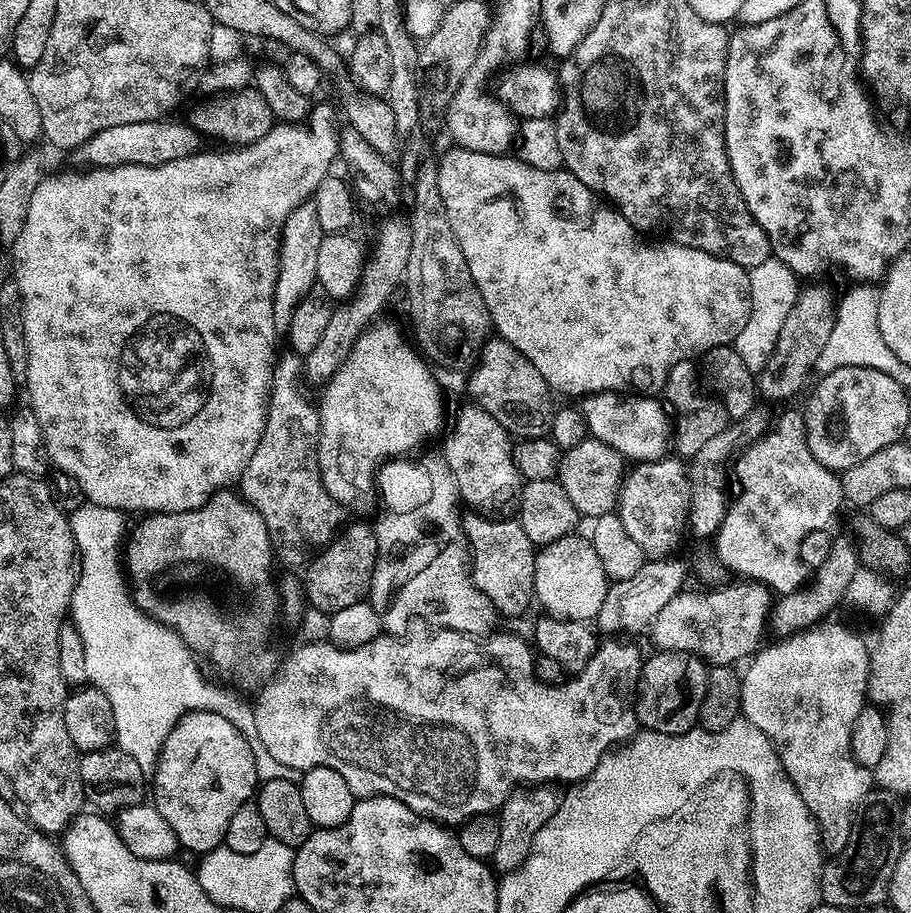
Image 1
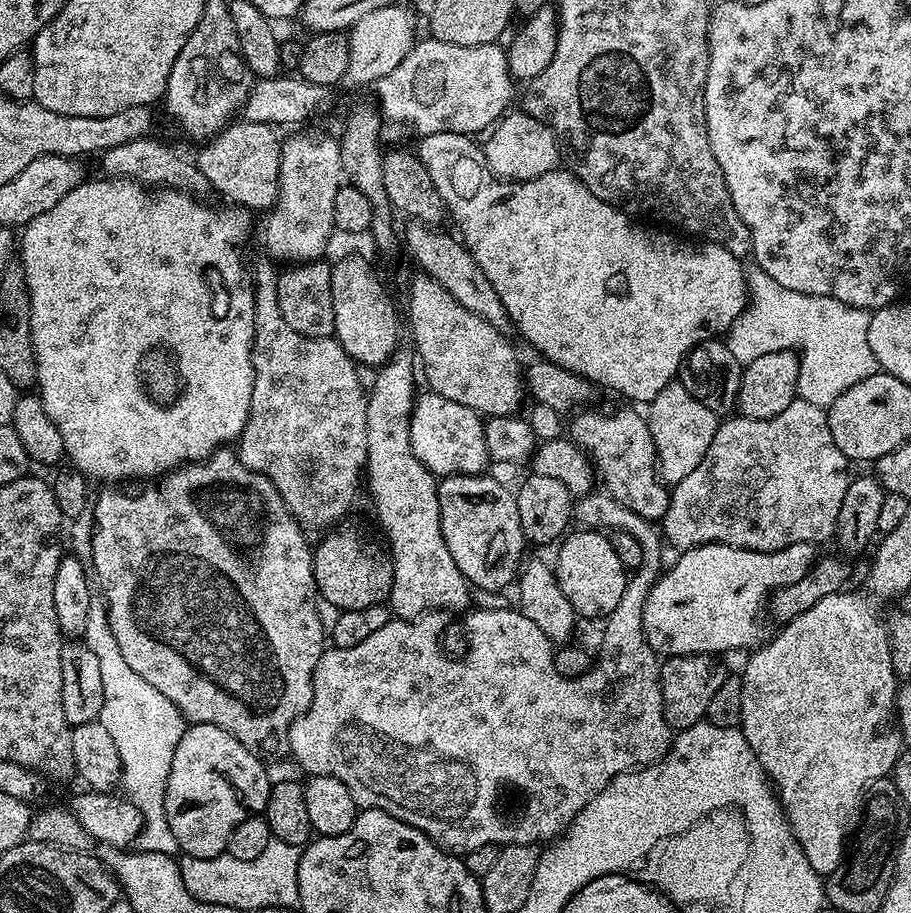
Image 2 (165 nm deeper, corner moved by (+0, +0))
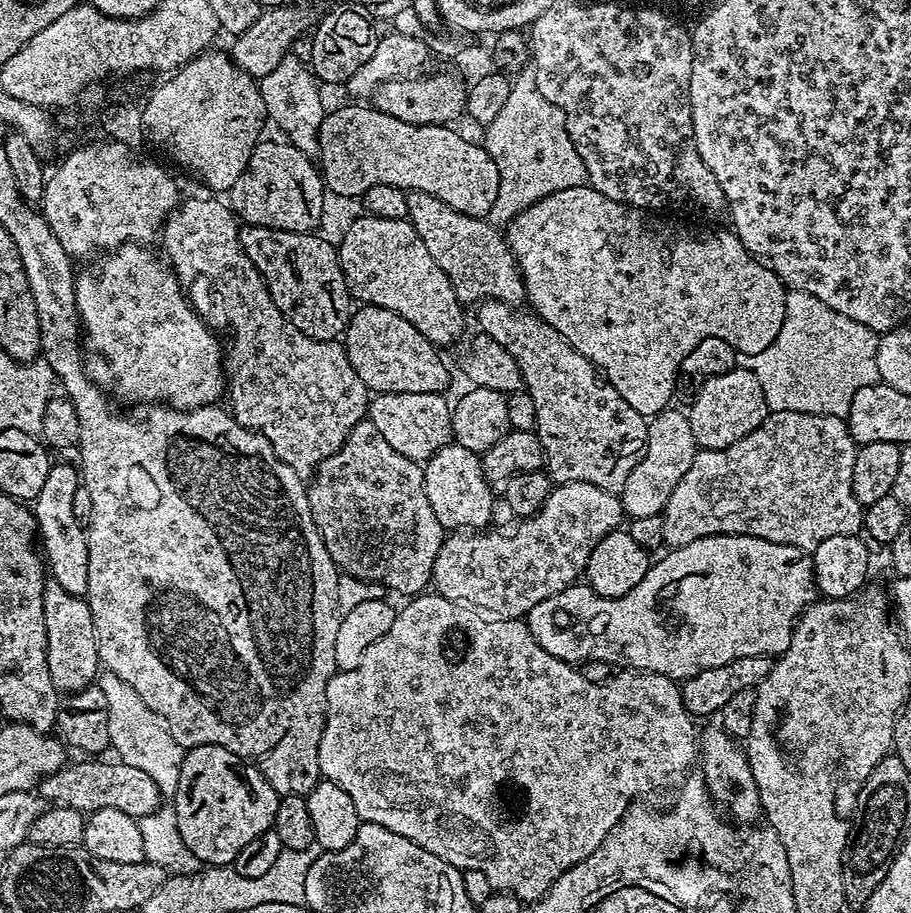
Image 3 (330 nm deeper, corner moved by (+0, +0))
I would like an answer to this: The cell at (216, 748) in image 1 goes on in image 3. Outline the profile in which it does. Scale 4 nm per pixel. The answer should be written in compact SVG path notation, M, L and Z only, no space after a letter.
M213 744L185 751L182 774L178 774L178 790L174 797L174 809L182 840L204 866L231 865L235 861L238 850L242 850L242 846L247 846L253 838L258 838L258 834L272 828L279 805L280 797L272 789L270 782L266 782L266 778L257 770L255 763L246 762L245 757Z

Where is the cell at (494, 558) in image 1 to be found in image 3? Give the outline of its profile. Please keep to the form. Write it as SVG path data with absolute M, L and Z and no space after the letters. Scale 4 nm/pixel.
M449 442L437 450L423 465L426 498L430 498L430 506L445 530L484 530L492 520L492 488L493 485L484 476L484 465L481 457L475 452L466 450L466 446Z

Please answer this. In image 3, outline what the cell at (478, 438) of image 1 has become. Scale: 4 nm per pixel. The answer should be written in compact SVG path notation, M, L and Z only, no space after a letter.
M382 392L371 397L367 419L378 426L382 438L406 454L406 458L417 462L427 462L434 453L453 439L452 404L447 395L439 392L430 394L402 394L401 392Z

